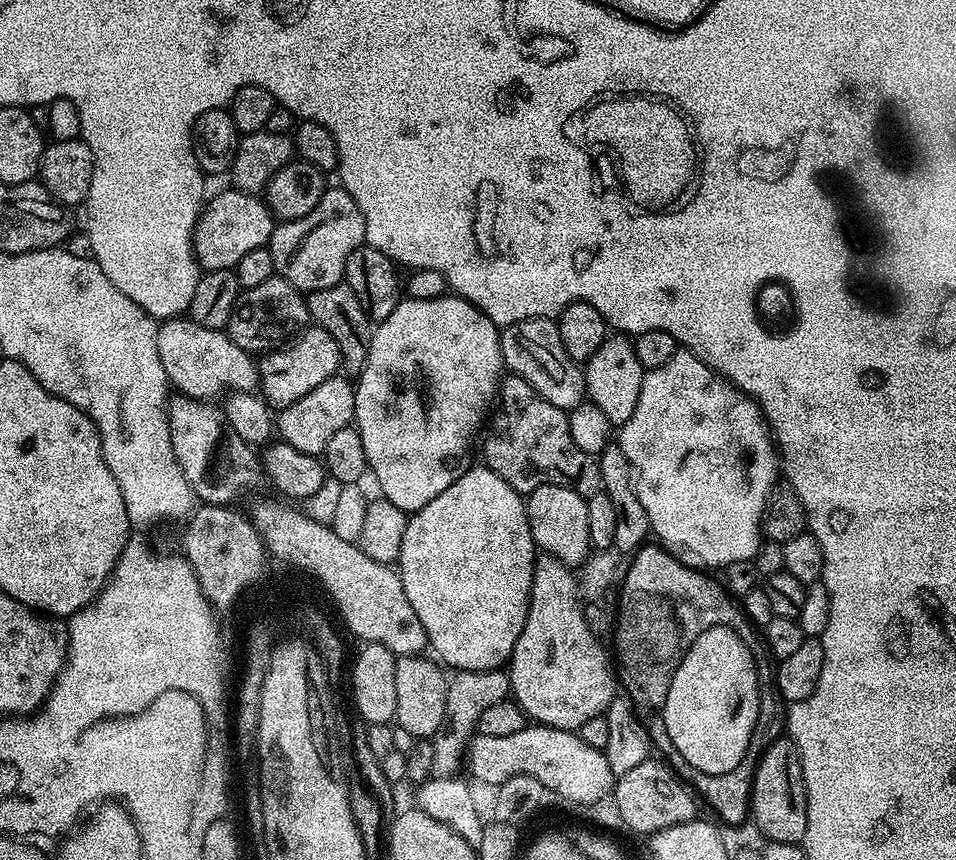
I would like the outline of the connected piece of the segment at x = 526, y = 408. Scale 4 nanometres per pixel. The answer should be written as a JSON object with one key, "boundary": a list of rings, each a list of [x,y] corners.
{"boundary":[[[508,374],[503,377],[498,389],[498,403],[487,428],[483,433],[483,463],[514,491],[527,494],[543,484],[566,486],[585,498],[602,491],[600,465],[574,446],[574,438],[570,438],[568,412],[546,402],[546,398],[542,398],[542,394],[538,394],[538,390],[521,376]]]}

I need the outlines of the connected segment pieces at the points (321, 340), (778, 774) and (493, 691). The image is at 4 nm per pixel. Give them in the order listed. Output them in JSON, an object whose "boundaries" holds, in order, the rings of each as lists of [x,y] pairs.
{"boundaries":[[[[308,326],[287,346],[269,350],[259,357],[258,388],[263,399],[273,409],[279,410],[298,402],[302,394],[310,394],[314,386],[319,386],[320,383],[326,382],[326,378],[337,375],[341,368],[338,342],[334,342],[334,338],[326,334],[326,330],[318,326]]],[[[777,738],[764,750],[752,779],[750,816],[773,844],[800,844],[806,834],[806,786],[800,755],[788,738]]],[[[491,668],[481,672],[451,673],[448,689],[446,690],[446,714],[439,732],[432,740],[434,746],[434,762],[432,763],[432,776],[456,776],[459,768],[466,760],[468,745],[471,744],[478,718],[494,702],[502,702],[510,696],[510,676],[507,671]]]]}

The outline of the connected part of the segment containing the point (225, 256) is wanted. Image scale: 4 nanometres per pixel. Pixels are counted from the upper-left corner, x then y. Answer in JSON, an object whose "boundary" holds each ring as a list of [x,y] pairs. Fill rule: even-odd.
{"boundary":[[[227,190],[220,192],[216,197],[209,199],[205,203],[202,211],[199,213],[196,221],[196,230],[194,233],[194,255],[197,265],[204,272],[213,272],[214,270],[235,269],[238,262],[242,262],[245,254],[250,254],[250,250],[258,250],[265,247],[272,236],[274,227],[274,217],[267,203],[259,195],[250,192],[238,192]]]}

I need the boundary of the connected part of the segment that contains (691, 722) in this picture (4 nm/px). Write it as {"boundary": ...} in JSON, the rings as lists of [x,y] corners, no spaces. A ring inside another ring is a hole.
{"boundary":[[[714,625],[698,635],[670,682],[662,732],[670,736],[690,766],[703,774],[724,775],[746,754],[758,706],[759,682],[752,651],[735,630]]]}

